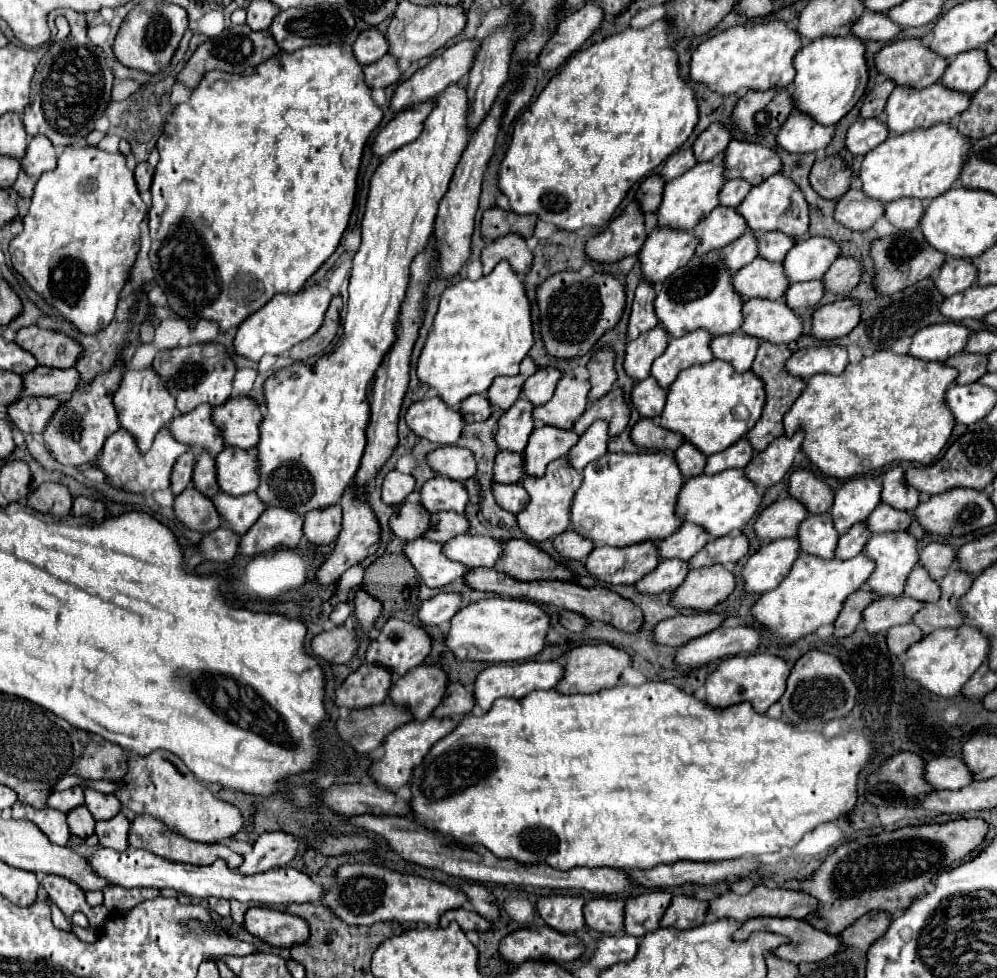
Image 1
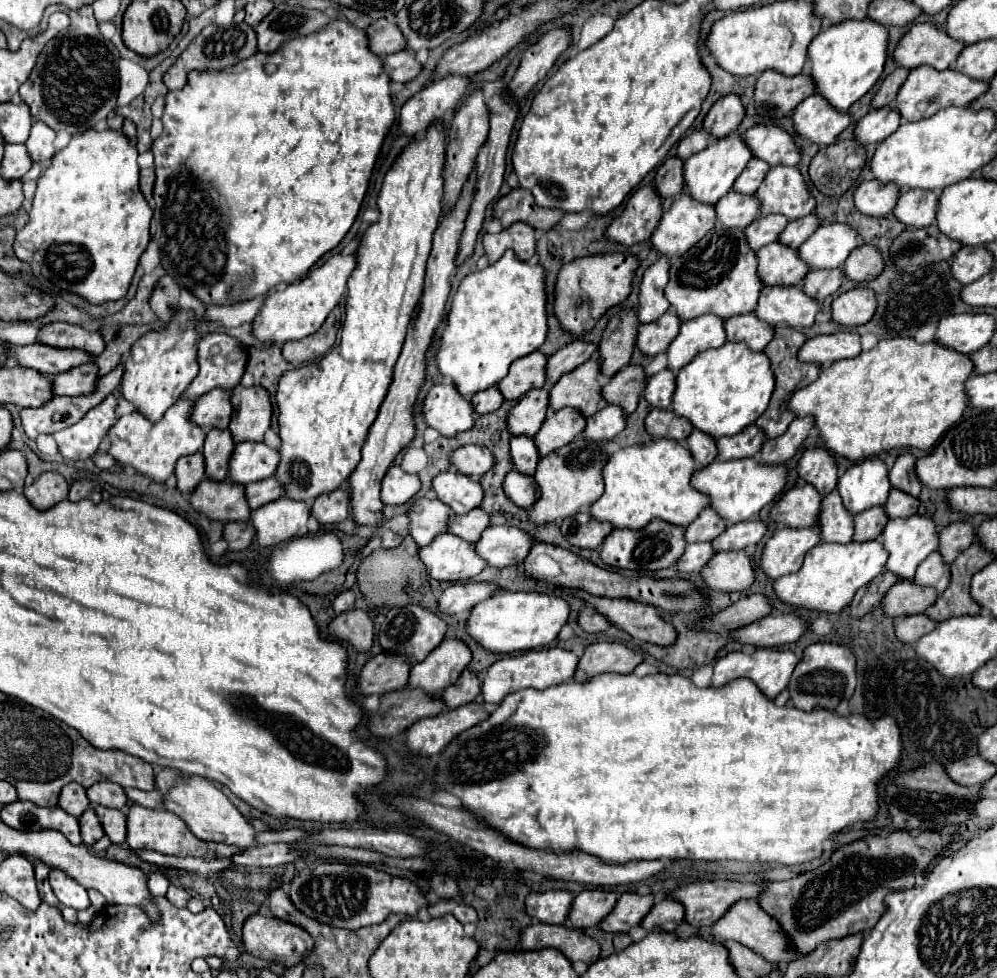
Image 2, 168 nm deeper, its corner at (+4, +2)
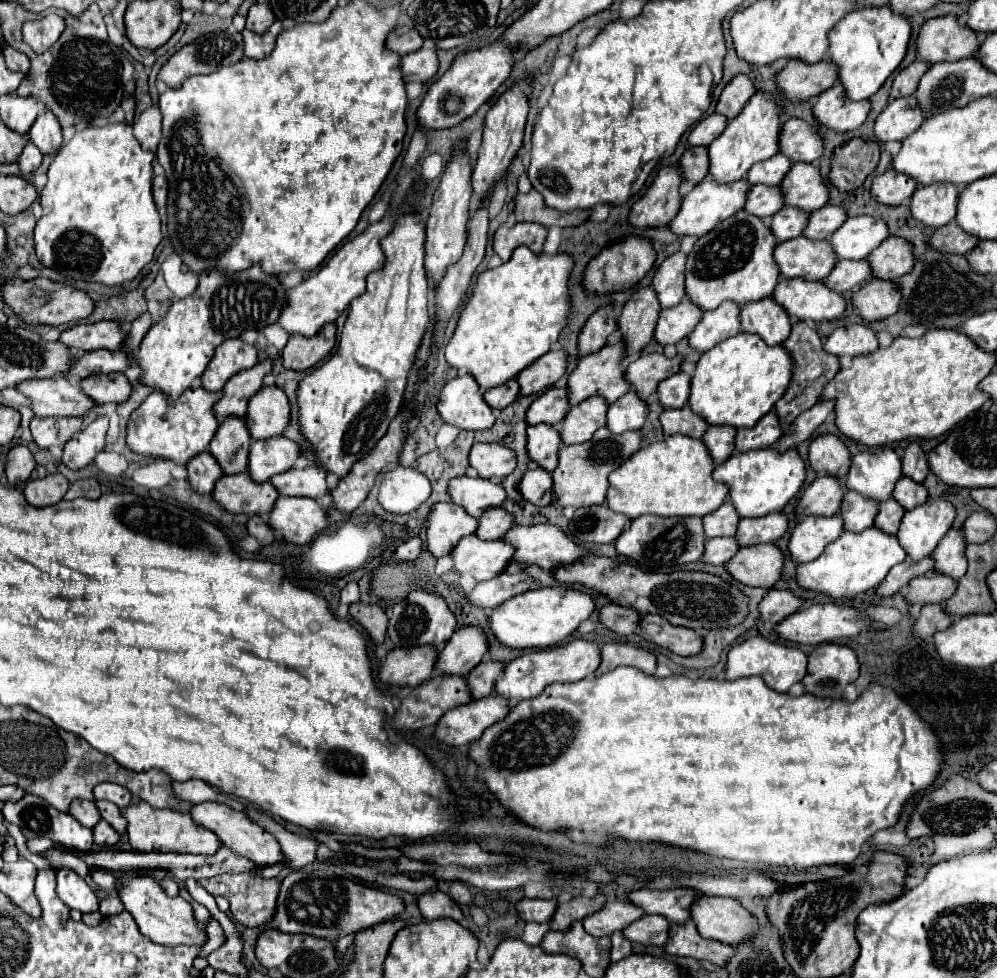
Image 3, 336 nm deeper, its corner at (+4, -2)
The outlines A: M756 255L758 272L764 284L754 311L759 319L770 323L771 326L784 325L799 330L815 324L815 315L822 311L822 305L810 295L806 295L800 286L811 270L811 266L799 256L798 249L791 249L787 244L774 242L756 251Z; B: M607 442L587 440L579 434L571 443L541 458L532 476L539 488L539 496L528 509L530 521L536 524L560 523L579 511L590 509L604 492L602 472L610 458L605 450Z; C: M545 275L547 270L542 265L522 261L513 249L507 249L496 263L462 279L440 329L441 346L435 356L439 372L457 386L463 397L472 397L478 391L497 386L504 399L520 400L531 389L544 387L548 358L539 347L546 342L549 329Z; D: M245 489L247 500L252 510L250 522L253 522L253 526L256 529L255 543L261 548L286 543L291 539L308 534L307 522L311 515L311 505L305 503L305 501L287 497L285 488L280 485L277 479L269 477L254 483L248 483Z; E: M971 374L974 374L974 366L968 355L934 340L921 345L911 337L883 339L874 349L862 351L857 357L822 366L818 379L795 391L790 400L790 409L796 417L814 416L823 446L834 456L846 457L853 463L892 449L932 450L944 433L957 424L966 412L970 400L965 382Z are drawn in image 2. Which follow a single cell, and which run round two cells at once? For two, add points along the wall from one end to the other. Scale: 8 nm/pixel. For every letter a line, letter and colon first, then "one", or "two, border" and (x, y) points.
A: two, border (764, 285), (797, 284), (799, 286)
B: one
C: two, border (538, 350), (533, 350), (517, 358), (508, 367), (506, 375), (495, 385)
D: two, border (285, 496), (270, 500), (252, 510)
E: one

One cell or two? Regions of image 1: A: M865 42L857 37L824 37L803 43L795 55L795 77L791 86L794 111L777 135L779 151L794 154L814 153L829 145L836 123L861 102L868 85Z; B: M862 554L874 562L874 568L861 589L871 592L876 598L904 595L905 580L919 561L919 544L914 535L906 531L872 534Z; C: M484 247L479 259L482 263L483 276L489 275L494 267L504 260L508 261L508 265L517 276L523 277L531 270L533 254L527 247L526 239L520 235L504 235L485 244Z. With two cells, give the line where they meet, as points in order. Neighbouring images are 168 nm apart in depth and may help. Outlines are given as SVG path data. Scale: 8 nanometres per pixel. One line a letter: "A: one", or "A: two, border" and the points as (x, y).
A: two, border (794, 110), (807, 115), (818, 124), (834, 126)
B: one
C: one

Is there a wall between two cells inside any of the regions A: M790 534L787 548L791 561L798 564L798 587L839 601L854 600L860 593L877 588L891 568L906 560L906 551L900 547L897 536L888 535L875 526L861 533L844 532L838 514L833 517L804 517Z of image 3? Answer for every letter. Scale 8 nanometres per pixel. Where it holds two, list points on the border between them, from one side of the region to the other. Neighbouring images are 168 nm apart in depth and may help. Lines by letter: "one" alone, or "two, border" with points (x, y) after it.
A: two, border (843, 531), (816, 558), (798, 564)

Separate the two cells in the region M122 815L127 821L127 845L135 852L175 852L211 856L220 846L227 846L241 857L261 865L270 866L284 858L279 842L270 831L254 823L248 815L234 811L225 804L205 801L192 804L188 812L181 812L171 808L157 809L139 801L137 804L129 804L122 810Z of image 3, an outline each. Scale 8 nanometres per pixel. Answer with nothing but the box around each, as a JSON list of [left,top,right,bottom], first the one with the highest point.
[[122,801,222,855],[188,801,284,866]]

